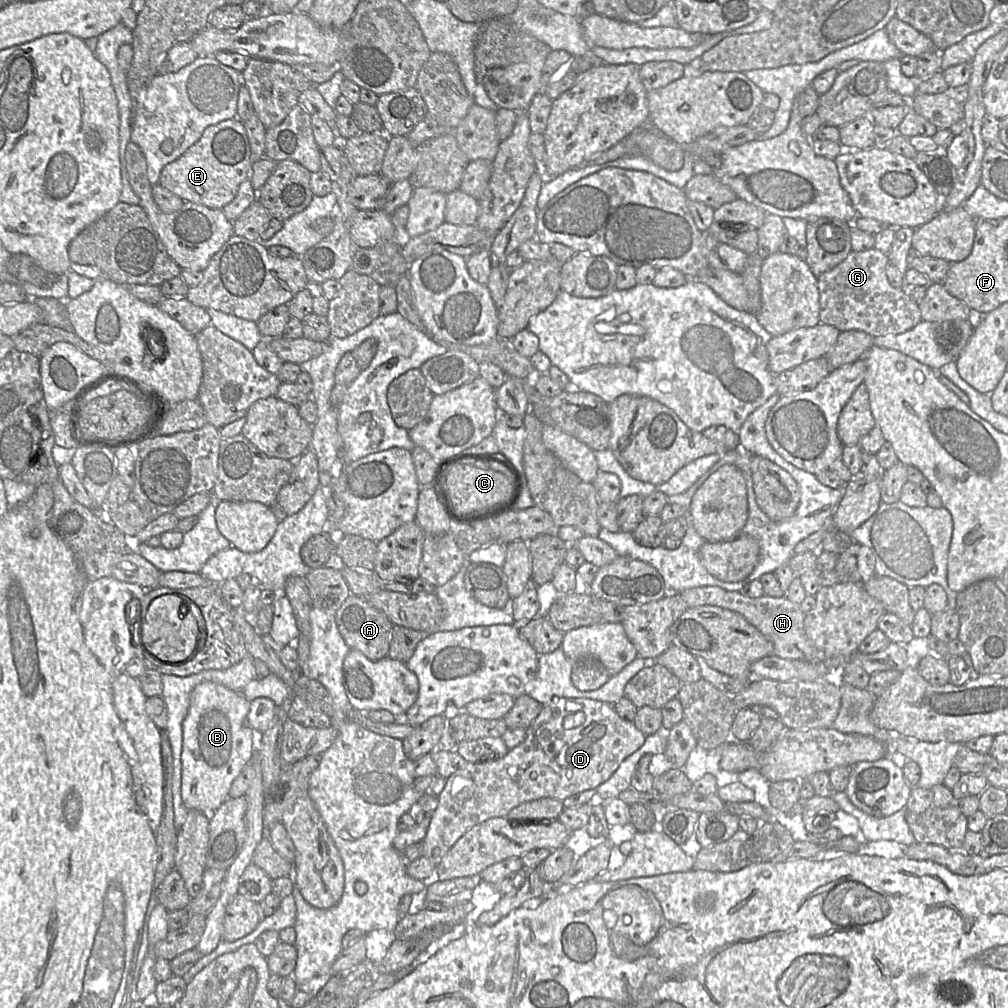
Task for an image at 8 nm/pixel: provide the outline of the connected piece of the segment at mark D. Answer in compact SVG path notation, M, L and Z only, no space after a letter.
M555 699L544 705L526 729L525 740L505 756L466 763L447 779L421 841L423 857L438 863L473 826L488 819L506 817L518 805L541 798L563 801L580 792L596 789L620 764L646 741L632 721L622 719L613 704L587 699Z

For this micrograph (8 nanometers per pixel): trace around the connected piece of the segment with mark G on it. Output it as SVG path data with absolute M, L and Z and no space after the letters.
M872 248L852 251L831 270L817 277L819 290L819 320L839 331L860 330L871 336L901 334L922 321L919 304L888 281L889 258Z

